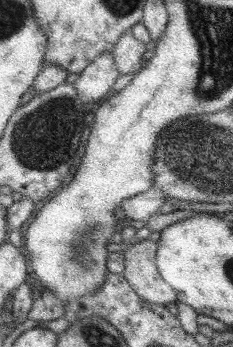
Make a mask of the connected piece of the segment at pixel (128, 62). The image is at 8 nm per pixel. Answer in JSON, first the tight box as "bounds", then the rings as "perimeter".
{"bounds":[110,31,146,75],"perimeter":[[[128,31],[120,34],[110,54],[114,58],[114,66],[118,75],[130,73],[134,75],[143,66],[142,53],[146,51],[145,44],[134,39]]]}

